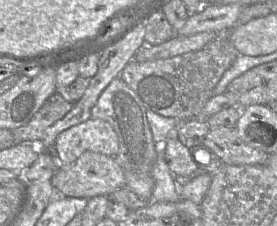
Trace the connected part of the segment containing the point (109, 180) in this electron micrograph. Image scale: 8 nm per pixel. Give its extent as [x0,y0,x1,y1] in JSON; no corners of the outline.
[51,151,125,199]

